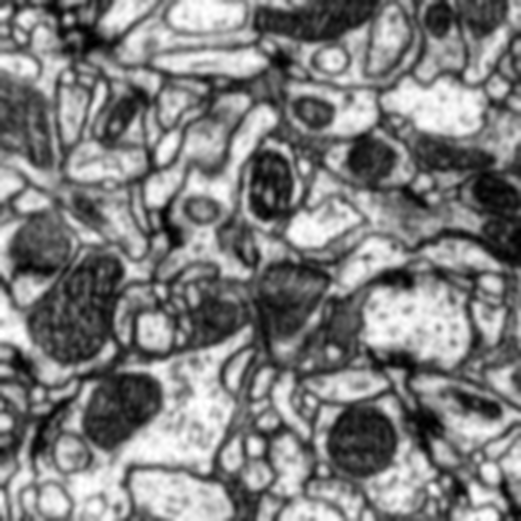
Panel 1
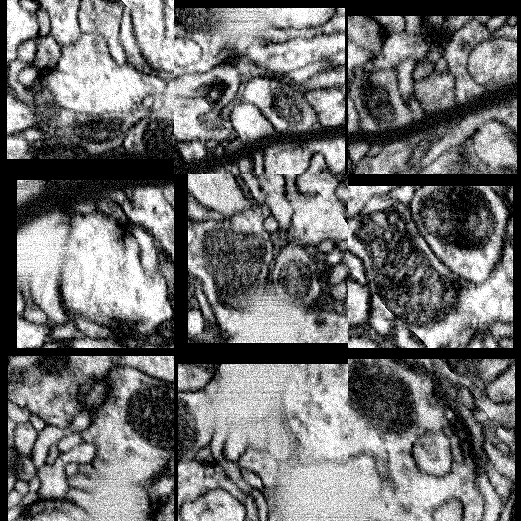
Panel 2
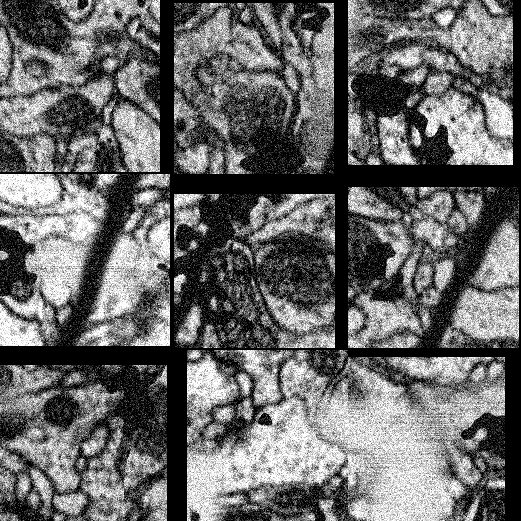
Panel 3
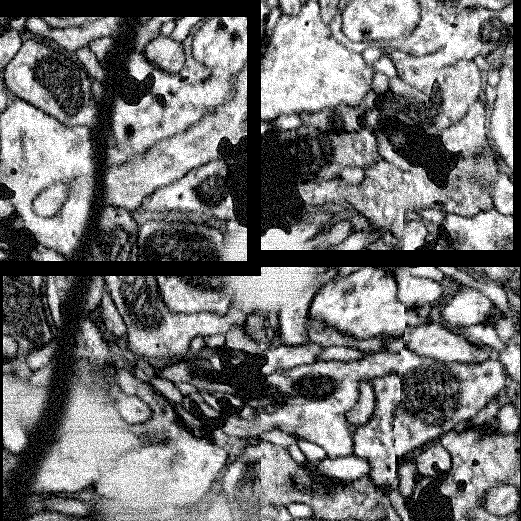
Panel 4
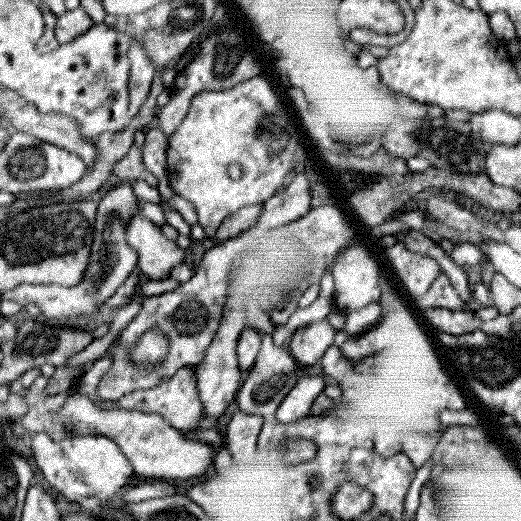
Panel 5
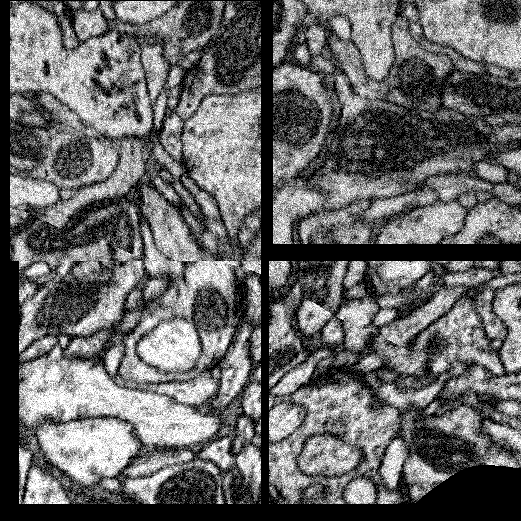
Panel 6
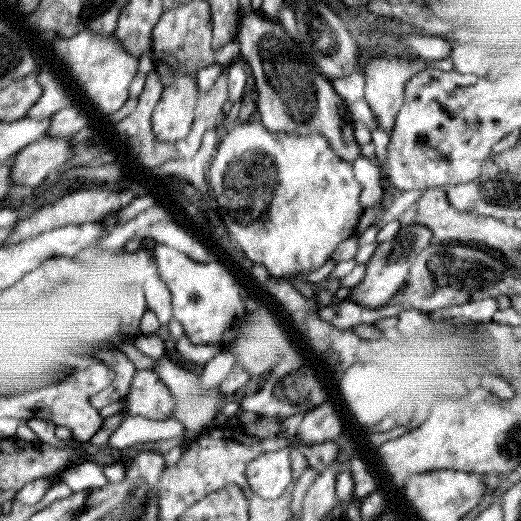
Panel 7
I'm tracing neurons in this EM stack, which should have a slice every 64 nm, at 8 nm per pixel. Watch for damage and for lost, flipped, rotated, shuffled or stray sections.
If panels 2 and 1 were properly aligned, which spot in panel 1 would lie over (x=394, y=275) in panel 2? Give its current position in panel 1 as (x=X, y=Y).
(x=89, y=313)

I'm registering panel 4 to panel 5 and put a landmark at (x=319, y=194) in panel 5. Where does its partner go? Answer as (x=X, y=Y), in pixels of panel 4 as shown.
(x=493, y=202)

